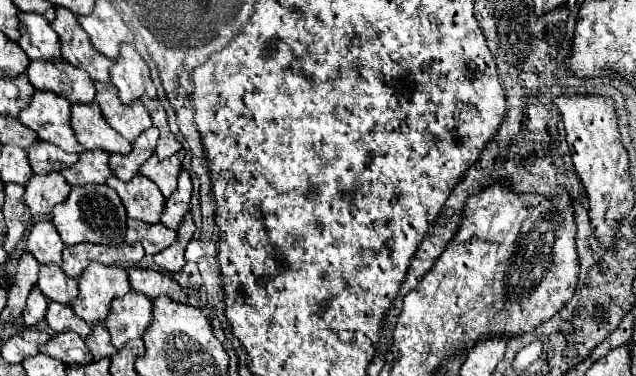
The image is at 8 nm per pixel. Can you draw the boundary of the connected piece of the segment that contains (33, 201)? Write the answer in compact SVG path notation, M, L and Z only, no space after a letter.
M34 174L26 184L24 202L28 204L30 212L36 218L50 218L52 208L64 202L68 194L70 186L68 182L64 182L62 174L46 174L46 176Z

